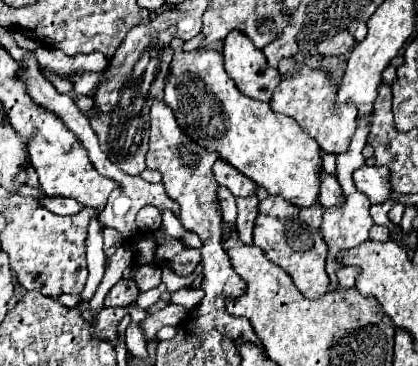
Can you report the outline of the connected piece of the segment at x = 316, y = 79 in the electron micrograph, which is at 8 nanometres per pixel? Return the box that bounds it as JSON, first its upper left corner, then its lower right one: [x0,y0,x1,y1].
[270,64,358,154]

